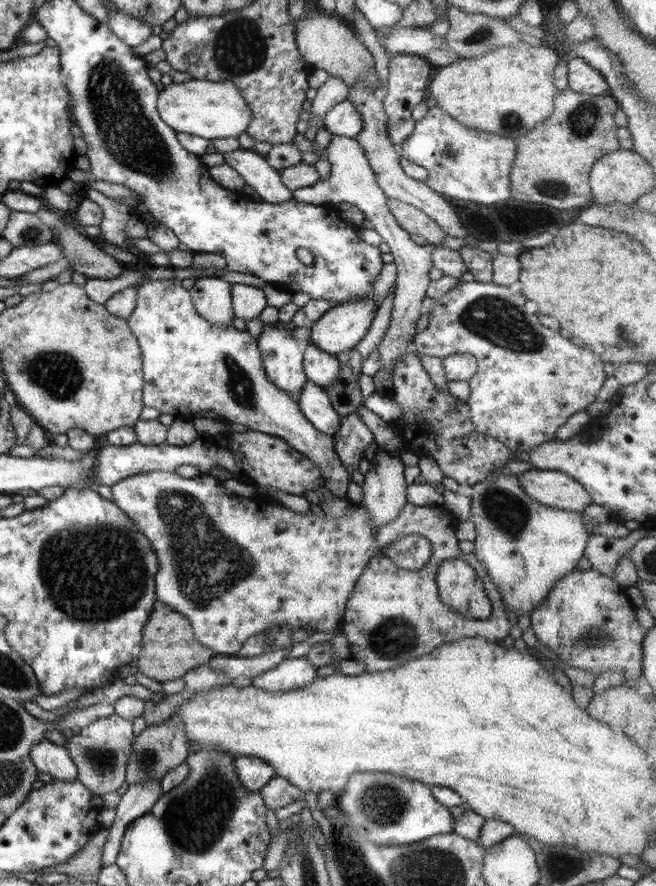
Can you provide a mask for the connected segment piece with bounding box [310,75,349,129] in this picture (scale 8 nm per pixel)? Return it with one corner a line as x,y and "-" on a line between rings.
329,75
328,80
317,88
317,95
312,100
311,120
319,129
324,129
323,118
333,106
339,102
344,102
349,95
349,86
337,76

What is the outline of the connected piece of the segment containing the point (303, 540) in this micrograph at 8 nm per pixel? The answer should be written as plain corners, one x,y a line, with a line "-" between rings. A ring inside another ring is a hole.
152,471
140,473
136,476
129,476
124,480
120,480
119,483
113,484
111,489
111,501
128,515
128,519
130,519
130,521
136,525
138,531
148,539
152,550
154,550
154,554
156,554
158,563
158,572
154,575
154,580
156,580
156,598
158,598
158,601
162,602
162,604
169,606
172,610
184,614
192,625
196,640
199,640
202,646
218,654
236,655
250,636
263,633
270,627
274,627
280,623
290,624
294,631
299,628
304,628
306,624
309,624
314,632
330,632
333,628
337,628
342,624
348,597
354,590
355,582
359,579
362,572
364,572
364,568
367,567
369,560
374,555
387,551
390,558
400,568
405,568
406,570
418,570
422,568
432,556
431,542
420,535
401,537
396,545
388,549
381,548
379,551
376,551
379,528
372,525
372,519
370,519
367,510
365,510
361,504
351,503
348,515
344,515
342,518
339,518
339,516
338,518
332,518
332,516
326,513
320,518
320,516
312,511
310,515
302,515
302,513
296,513
292,511
292,509
288,509
283,504
282,508
280,508
280,506
274,506
274,504
270,504
270,502
264,502
264,510
262,510
260,504
255,502
254,498
244,498
243,496
234,494
223,485
221,480
213,477
211,474
199,474
195,477
184,478
178,475
176,471

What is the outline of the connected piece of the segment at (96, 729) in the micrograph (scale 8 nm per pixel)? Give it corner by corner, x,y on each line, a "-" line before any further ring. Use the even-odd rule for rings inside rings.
116,713
106,715
81,728
80,734
66,741
65,747
78,769
77,779
94,794
103,796
108,792
116,792
127,779
126,765
137,737
132,723
133,721
126,720

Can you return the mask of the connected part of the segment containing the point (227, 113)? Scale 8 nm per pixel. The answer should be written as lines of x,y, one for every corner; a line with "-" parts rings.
190,79
171,83
159,92
157,111
160,118
177,133
201,136
208,140
236,137
251,123
251,109
233,82

